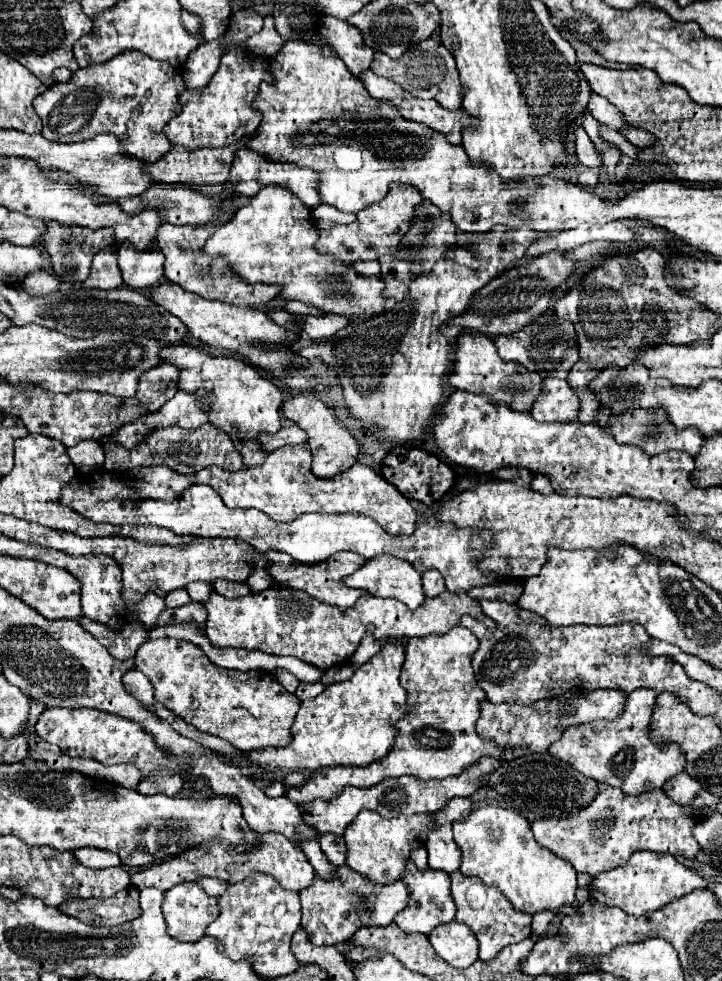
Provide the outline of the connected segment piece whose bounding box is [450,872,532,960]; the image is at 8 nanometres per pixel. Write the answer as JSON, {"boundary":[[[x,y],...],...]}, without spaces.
{"boundary":[[[460,872],[450,874],[450,880],[452,880],[452,898],[456,904],[456,920],[470,926],[470,930],[476,934],[480,944],[480,960],[490,960],[504,946],[522,942],[532,934],[530,932],[532,916],[514,912],[514,906],[498,892],[498,888],[490,888],[482,880],[468,878]]]}

